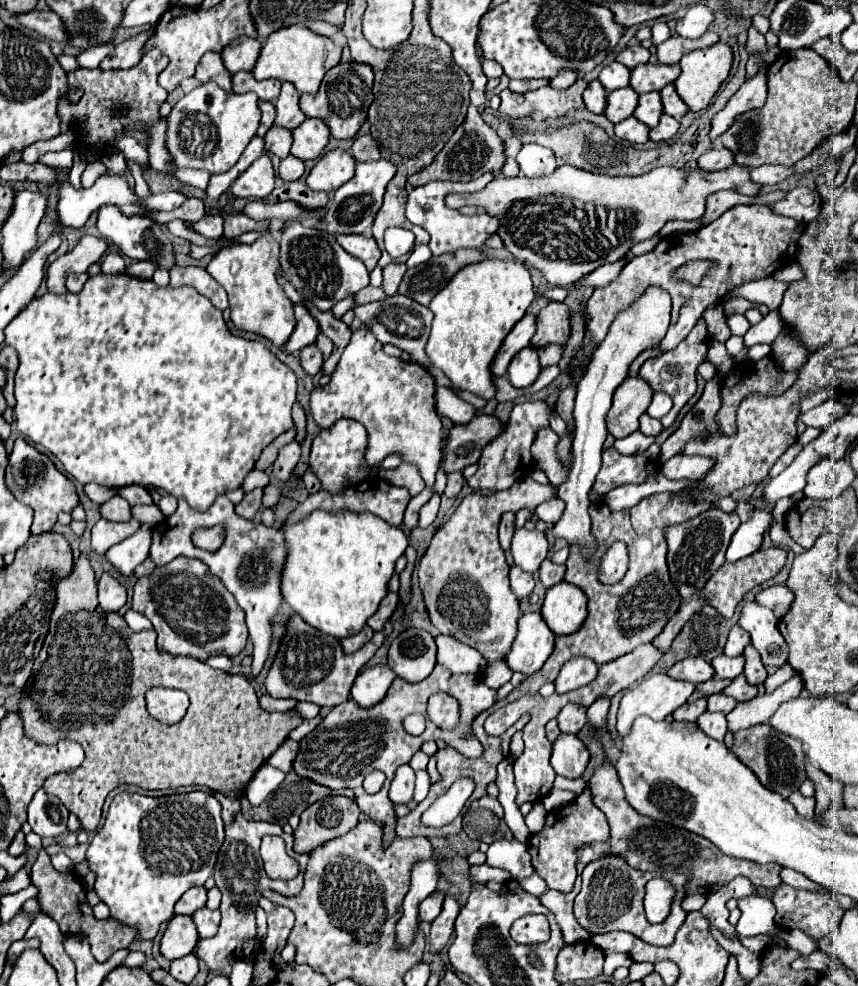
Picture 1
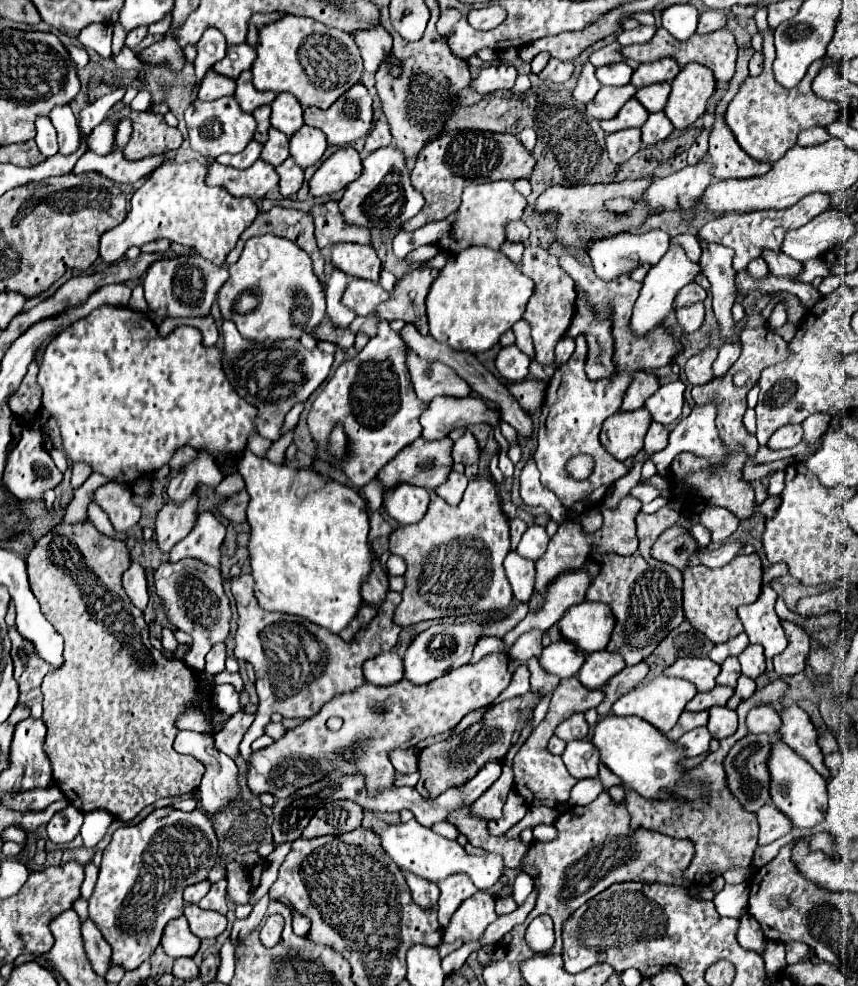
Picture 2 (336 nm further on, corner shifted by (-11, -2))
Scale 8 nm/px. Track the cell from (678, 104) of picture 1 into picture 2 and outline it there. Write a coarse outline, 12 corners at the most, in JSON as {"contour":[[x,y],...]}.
{"contour":[[671,84],[637,90],[635,98],[649,110],[661,112]]}

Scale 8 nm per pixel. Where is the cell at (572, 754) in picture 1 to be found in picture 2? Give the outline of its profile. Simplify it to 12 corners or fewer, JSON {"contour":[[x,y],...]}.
{"contour":[[571,740],[561,754],[577,778],[597,776],[599,752],[591,740]]}

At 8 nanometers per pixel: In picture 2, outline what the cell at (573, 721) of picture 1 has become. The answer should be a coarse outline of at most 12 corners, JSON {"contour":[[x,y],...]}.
{"contour":[[583,714],[567,718],[555,736],[565,742],[587,738],[589,724]]}

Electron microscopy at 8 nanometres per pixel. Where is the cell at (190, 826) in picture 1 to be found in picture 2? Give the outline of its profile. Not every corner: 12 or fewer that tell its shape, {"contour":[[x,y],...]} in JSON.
{"contour":[[155,808],[103,850],[89,918],[133,970],[207,880],[203,810]]}

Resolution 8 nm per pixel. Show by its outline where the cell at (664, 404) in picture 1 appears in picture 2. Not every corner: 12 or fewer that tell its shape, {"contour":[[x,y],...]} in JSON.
{"contour":[[663,384],[647,398],[655,422],[667,426],[681,416],[685,384]]}

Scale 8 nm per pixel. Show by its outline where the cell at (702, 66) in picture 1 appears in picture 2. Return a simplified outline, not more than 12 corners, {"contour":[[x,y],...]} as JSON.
{"contour":[[687,64],[671,82],[665,114],[685,130],[705,114],[715,76]]}

